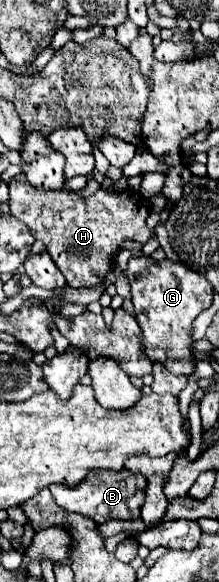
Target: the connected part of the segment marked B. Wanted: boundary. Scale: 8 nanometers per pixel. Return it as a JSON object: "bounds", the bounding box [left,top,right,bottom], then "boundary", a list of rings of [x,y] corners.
{"bounds":[49,470,145,522],"boundary":[[[95,470],[85,478],[85,482],[77,486],[49,486],[55,502],[67,510],[77,512],[87,518],[93,518],[95,522],[107,522],[107,520],[133,520],[139,518],[141,504],[145,500],[145,478],[141,474],[131,474],[127,470]]]}

